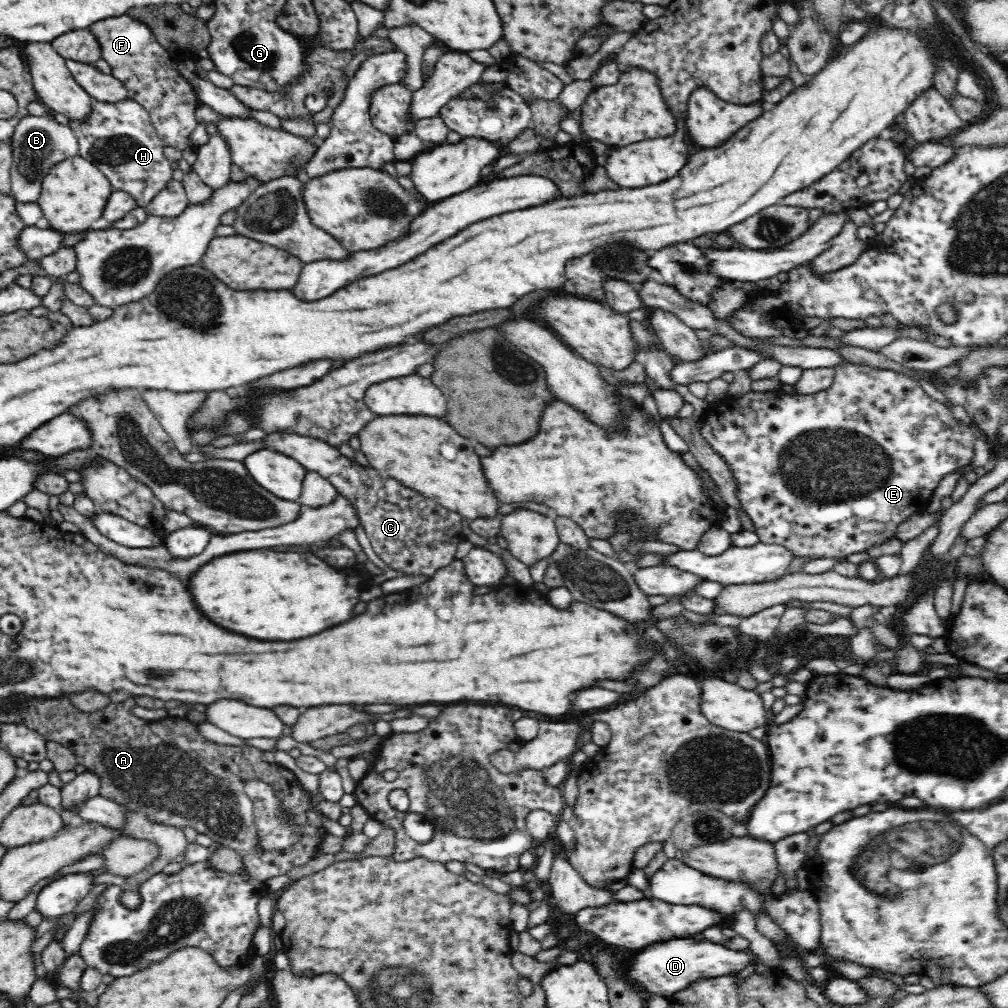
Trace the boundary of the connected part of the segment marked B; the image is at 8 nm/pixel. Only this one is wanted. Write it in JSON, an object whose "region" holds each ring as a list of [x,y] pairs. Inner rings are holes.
{"region":[[[26,115],[15,126],[10,140],[13,163],[11,166],[11,195],[18,202],[37,202],[44,176],[56,163],[78,156],[79,144],[72,128],[58,123],[49,115]]]}

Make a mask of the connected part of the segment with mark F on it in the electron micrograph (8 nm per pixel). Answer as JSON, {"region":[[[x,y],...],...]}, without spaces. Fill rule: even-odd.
{"region":[[[130,16],[106,18],[106,20],[95,22],[92,26],[89,26],[89,29],[100,45],[101,58],[110,65],[111,75],[124,84],[128,99],[139,102],[148,111],[150,120],[164,146],[179,148],[181,151],[191,146],[190,134],[194,132],[197,125],[195,110],[200,105],[200,102],[198,102],[198,97],[194,95],[195,91],[192,89],[191,84],[184,80],[182,75],[176,71],[176,67],[174,67],[178,57],[170,54],[170,51],[155,39],[146,24],[132,20]]]}

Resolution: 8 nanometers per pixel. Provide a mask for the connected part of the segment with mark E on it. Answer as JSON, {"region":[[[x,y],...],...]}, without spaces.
{"region":[[[847,361],[834,367],[833,383],[828,390],[814,394],[790,394],[780,391],[773,395],[768,391],[750,391],[738,398],[727,396],[711,405],[705,421],[699,426],[702,437],[726,461],[730,475],[734,477],[736,483],[736,499],[740,501],[740,510],[748,514],[759,542],[784,546],[796,557],[814,556],[814,558],[850,556],[856,552],[864,552],[875,544],[884,544],[893,538],[898,524],[908,520],[912,514],[926,512],[938,482],[946,474],[972,462],[974,445],[978,440],[973,425],[963,424],[954,417],[950,408],[932,399],[913,377],[892,369],[858,365]]]}

